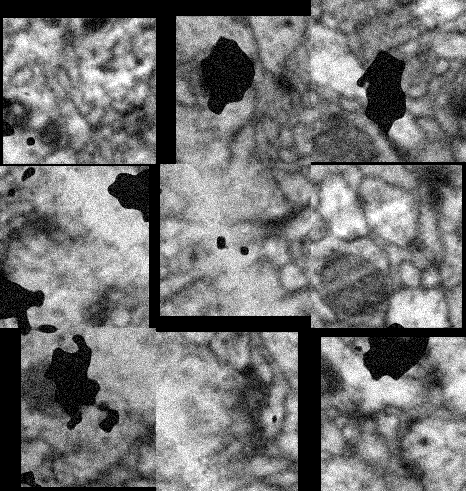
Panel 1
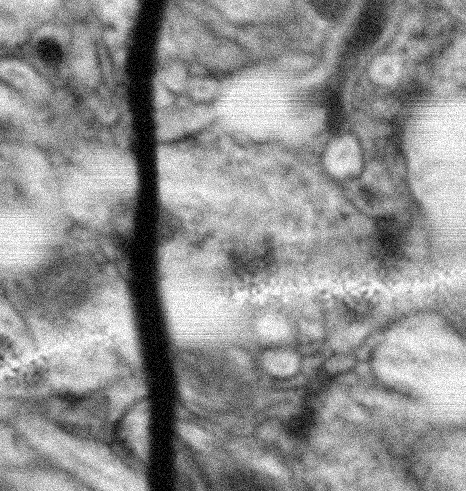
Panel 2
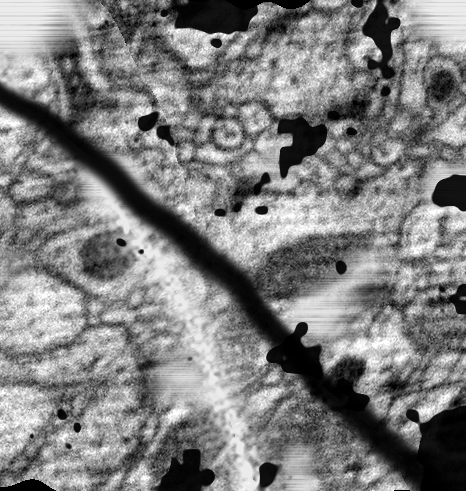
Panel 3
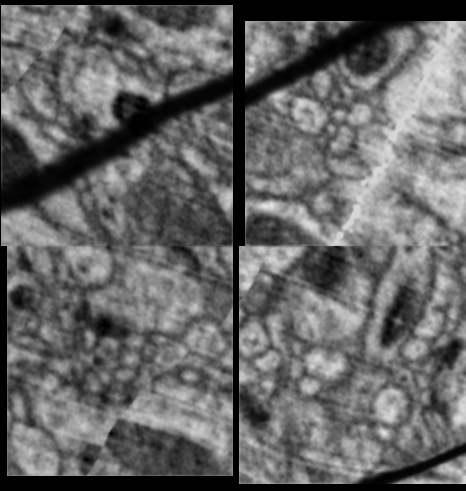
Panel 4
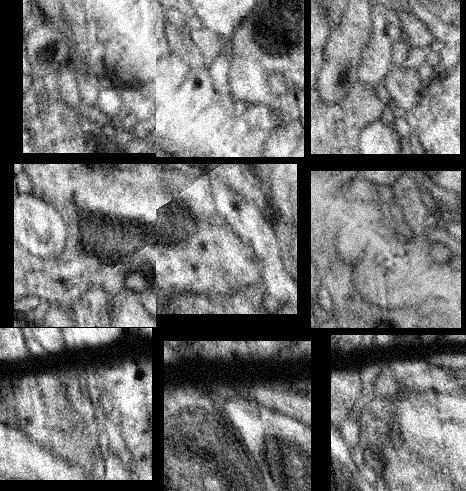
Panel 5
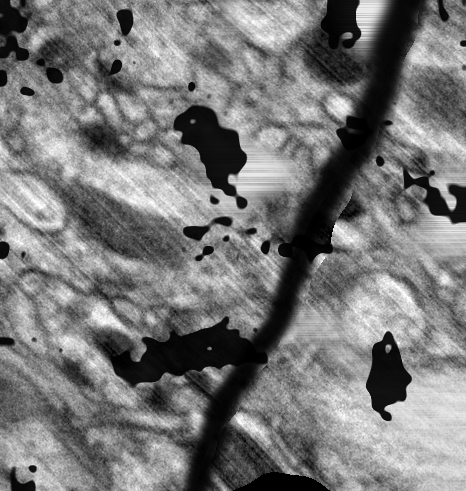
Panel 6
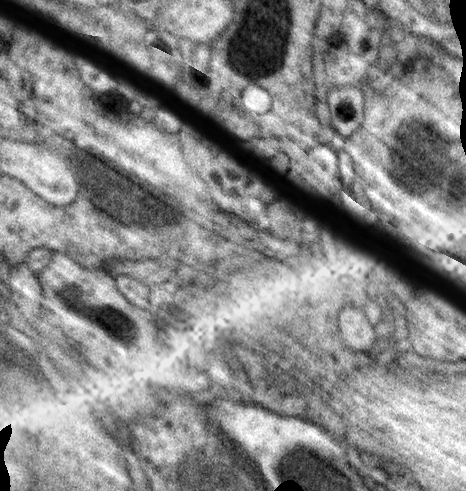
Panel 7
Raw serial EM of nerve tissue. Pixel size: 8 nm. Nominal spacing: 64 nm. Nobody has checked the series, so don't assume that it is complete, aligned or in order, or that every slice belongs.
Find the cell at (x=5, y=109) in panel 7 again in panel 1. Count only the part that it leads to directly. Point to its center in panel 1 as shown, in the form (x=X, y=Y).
(x=339, y=203)

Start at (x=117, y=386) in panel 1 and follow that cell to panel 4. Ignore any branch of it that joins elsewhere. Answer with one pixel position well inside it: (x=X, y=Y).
(x=164, y=442)

